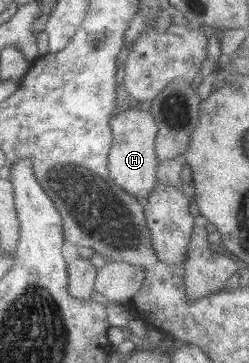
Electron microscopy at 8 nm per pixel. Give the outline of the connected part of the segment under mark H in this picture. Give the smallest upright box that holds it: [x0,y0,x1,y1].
[108,106,160,202]

